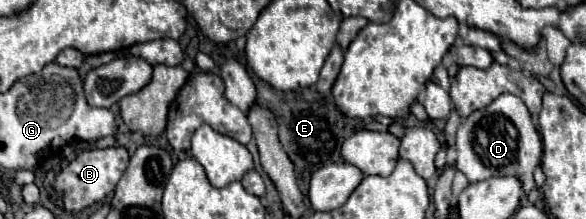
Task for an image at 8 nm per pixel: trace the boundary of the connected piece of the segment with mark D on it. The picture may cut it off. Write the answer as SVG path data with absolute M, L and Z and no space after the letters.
M502 94L486 108L464 118L456 134L456 152L456 168L472 184L494 176L516 176L526 195L536 188L532 174L542 158L542 142L526 104L514 94Z

